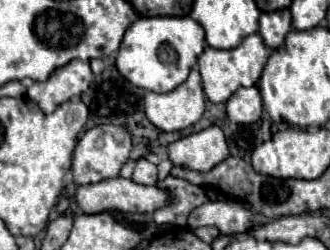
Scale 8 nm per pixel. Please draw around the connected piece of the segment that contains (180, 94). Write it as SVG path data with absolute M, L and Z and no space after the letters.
M191 69L185 83L169 93L145 93L145 113L161 131L179 131L201 119L205 93L199 69Z

